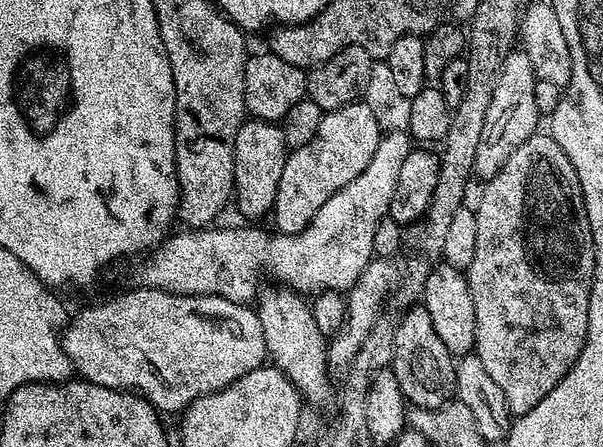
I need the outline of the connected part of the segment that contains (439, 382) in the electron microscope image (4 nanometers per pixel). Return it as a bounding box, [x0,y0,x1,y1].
[389,305,456,411]

